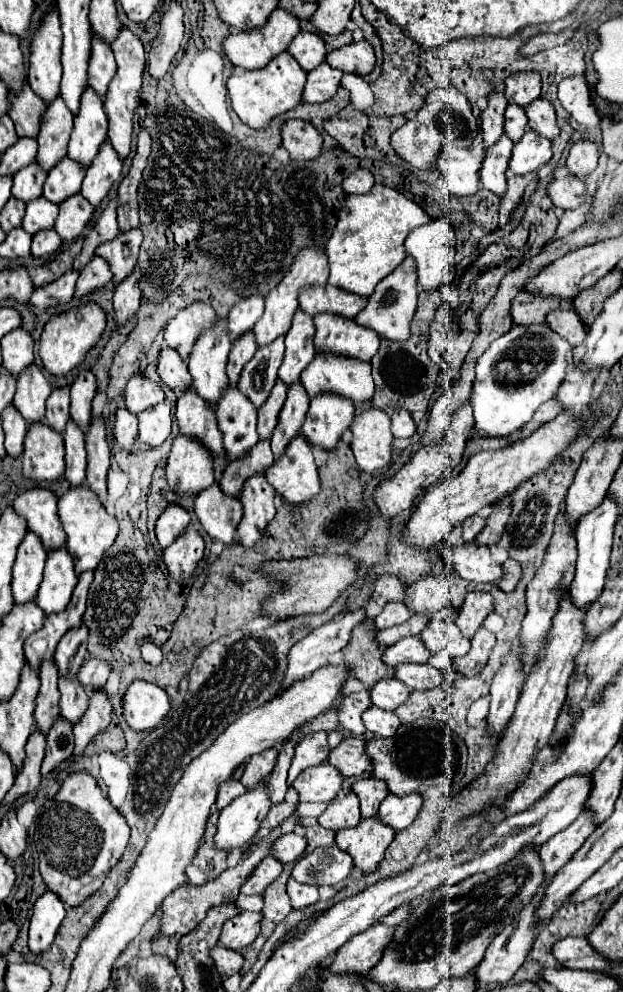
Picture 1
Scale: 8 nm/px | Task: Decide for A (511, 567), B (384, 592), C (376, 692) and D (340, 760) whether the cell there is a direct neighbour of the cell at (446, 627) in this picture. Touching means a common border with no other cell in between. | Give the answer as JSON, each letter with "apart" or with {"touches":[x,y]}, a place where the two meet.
{"A":"apart","B":"apart","C":"apart","D":"apart"}

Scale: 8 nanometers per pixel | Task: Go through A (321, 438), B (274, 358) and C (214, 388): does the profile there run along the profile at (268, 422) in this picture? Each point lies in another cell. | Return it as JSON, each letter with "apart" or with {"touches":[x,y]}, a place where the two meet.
{"A":"apart","B":{"touches":[269,394]},"C":"apart"}

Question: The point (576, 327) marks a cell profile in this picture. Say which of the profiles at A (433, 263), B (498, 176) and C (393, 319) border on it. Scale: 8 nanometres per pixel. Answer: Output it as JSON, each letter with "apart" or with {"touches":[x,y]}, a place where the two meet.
{"A":"apart","B":"apart","C":"apart"}

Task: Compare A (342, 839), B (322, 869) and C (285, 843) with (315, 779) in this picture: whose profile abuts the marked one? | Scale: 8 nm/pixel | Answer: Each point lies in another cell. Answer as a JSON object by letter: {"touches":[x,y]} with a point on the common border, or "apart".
{"A":"apart","B":"apart","C":"apart"}

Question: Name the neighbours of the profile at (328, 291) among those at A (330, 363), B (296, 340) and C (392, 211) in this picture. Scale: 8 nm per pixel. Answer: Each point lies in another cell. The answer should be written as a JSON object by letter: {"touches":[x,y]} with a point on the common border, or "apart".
{"A":"apart","B":{"touches":[306,312]},"C":{"touches":[346,290]}}

